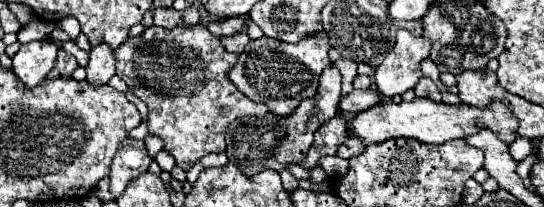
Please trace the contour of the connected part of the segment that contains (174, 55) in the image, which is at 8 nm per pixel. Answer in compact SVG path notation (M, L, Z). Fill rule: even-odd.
M181 25L175 29L149 27L141 37L127 39L115 51L115 73L127 83L127 87L147 105L149 109L149 133L165 141L165 151L175 157L175 163L189 171L203 155L225 151L225 131L237 117L243 115L265 115L267 105L247 99L231 81L229 71L237 63L237 55L223 49L219 39L211 35L203 25Z

